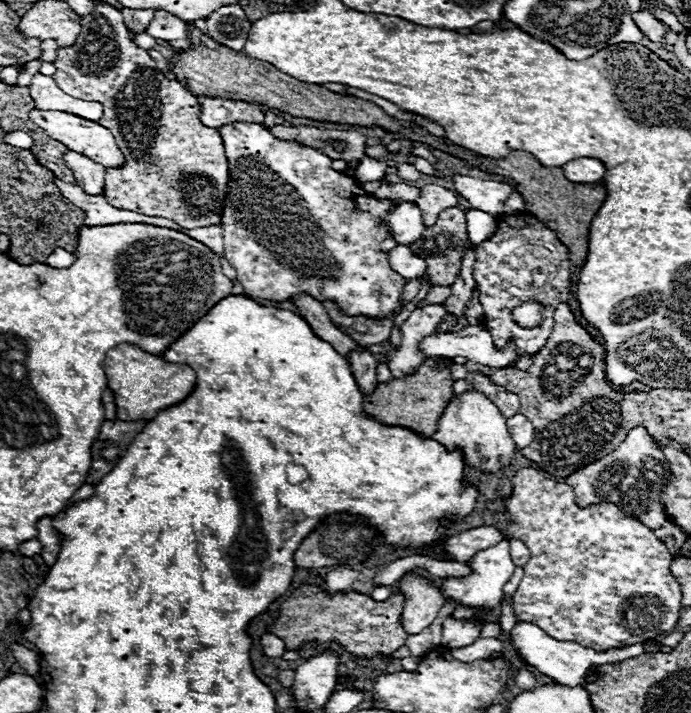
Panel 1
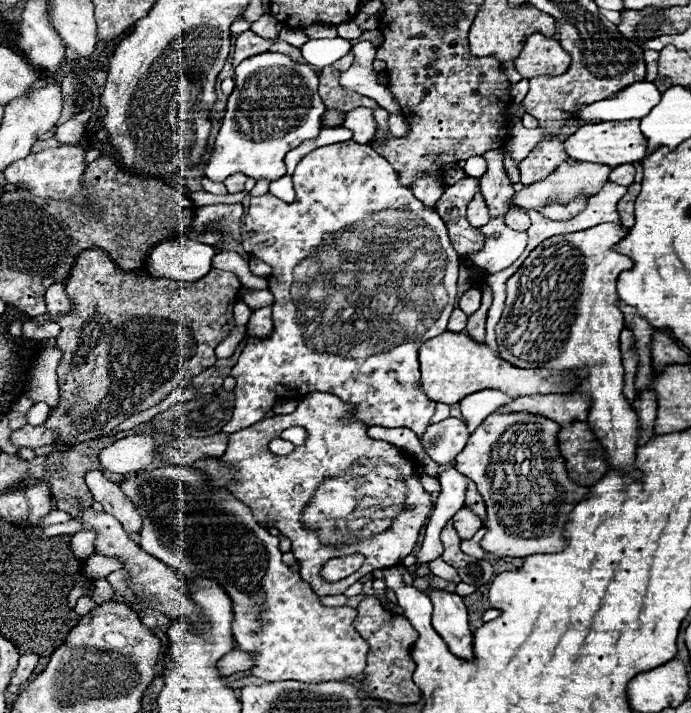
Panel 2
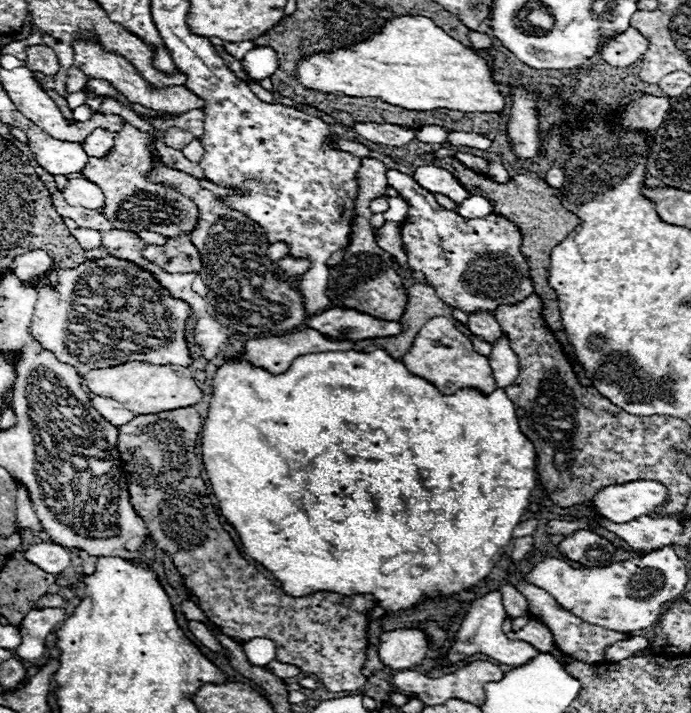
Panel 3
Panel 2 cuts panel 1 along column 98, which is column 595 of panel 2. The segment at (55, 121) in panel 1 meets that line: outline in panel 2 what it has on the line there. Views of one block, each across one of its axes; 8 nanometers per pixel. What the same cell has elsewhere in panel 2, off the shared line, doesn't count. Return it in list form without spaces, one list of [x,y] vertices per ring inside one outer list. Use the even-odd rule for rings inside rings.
[[[624,120],[624,122],[600,122],[600,124],[586,124],[576,134],[572,134],[566,144],[566,152],[578,162],[594,162],[604,166],[620,166],[630,162],[640,162],[646,156],[648,140],[640,132],[640,120]]]

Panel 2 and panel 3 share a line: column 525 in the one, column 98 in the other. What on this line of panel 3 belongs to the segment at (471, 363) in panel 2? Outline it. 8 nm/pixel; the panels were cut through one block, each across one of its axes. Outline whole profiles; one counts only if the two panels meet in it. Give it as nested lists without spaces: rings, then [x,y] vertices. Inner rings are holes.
[[[126,362],[110,368],[90,370],[82,384],[90,388],[96,396],[114,398],[124,404],[134,414],[158,414],[174,408],[186,408],[202,400],[202,390],[196,386],[196,380],[190,368],[184,366],[160,366],[148,362]]]

